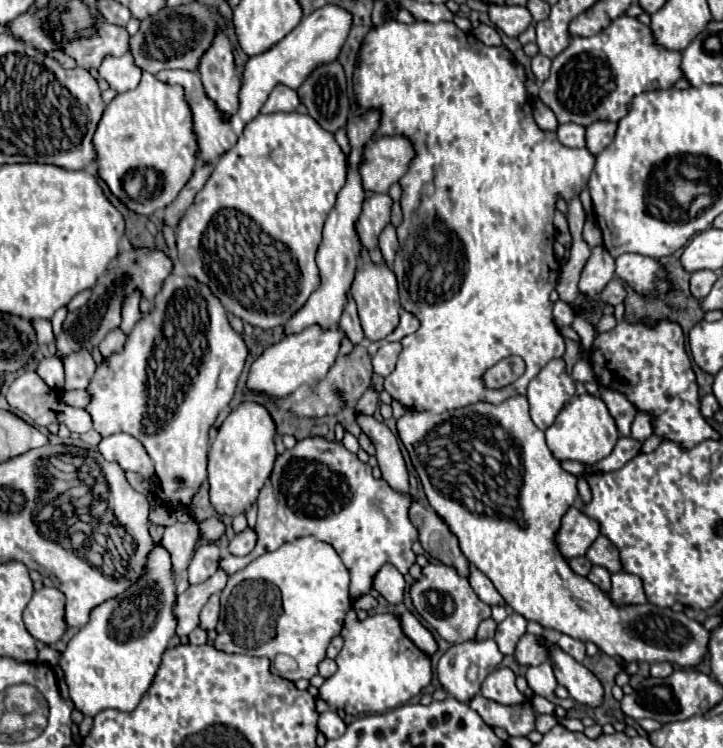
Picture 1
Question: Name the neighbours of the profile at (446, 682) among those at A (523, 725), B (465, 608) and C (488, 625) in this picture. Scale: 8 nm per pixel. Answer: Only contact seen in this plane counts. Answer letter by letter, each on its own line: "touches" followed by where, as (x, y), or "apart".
A: touches (473, 697)
B: touches (462, 641)
C: touches (482, 639)

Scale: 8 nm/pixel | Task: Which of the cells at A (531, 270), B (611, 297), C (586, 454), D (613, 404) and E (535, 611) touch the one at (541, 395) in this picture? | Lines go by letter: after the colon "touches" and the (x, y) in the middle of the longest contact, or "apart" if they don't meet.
A: touches (539, 371)
B: apart
C: touches (559, 412)
D: apart
E: touches (530, 415)

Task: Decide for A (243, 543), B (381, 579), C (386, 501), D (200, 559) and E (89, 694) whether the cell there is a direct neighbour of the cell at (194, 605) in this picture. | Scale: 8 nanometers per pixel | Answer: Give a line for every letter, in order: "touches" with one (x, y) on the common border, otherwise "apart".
A: apart
B: apart
C: touches (224, 572)
D: touches (204, 579)
E: touches (174, 615)

